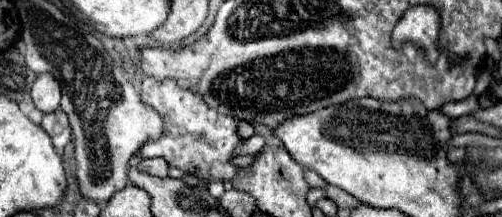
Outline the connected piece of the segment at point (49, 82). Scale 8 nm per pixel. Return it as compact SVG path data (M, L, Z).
M39 74L31 86L31 98L33 98L35 108L41 110L43 114L55 112L61 100L59 82L51 74Z

